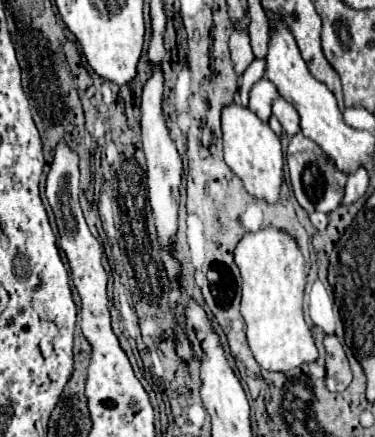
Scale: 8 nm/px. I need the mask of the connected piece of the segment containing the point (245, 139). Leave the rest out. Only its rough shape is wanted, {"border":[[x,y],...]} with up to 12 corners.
{"border":[[236,103],[222,111],[224,161],[244,189],[278,203],[278,135]]}

